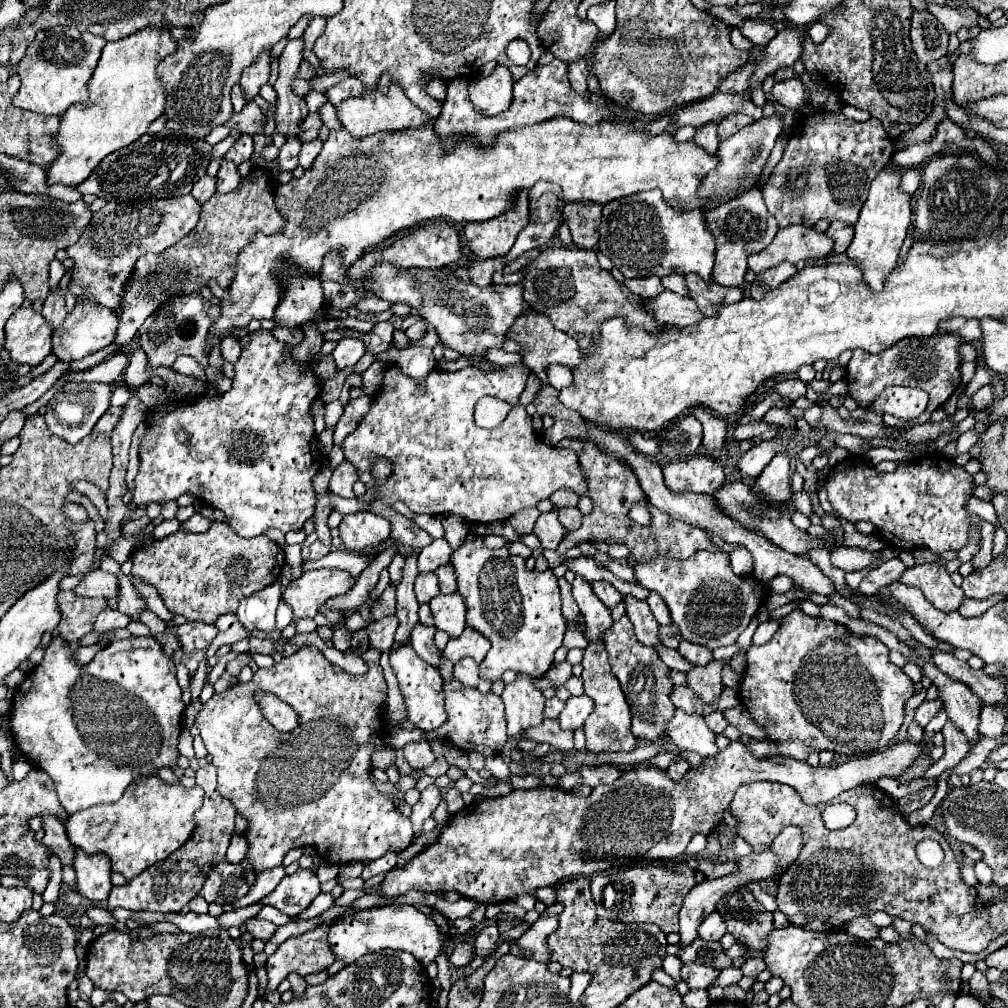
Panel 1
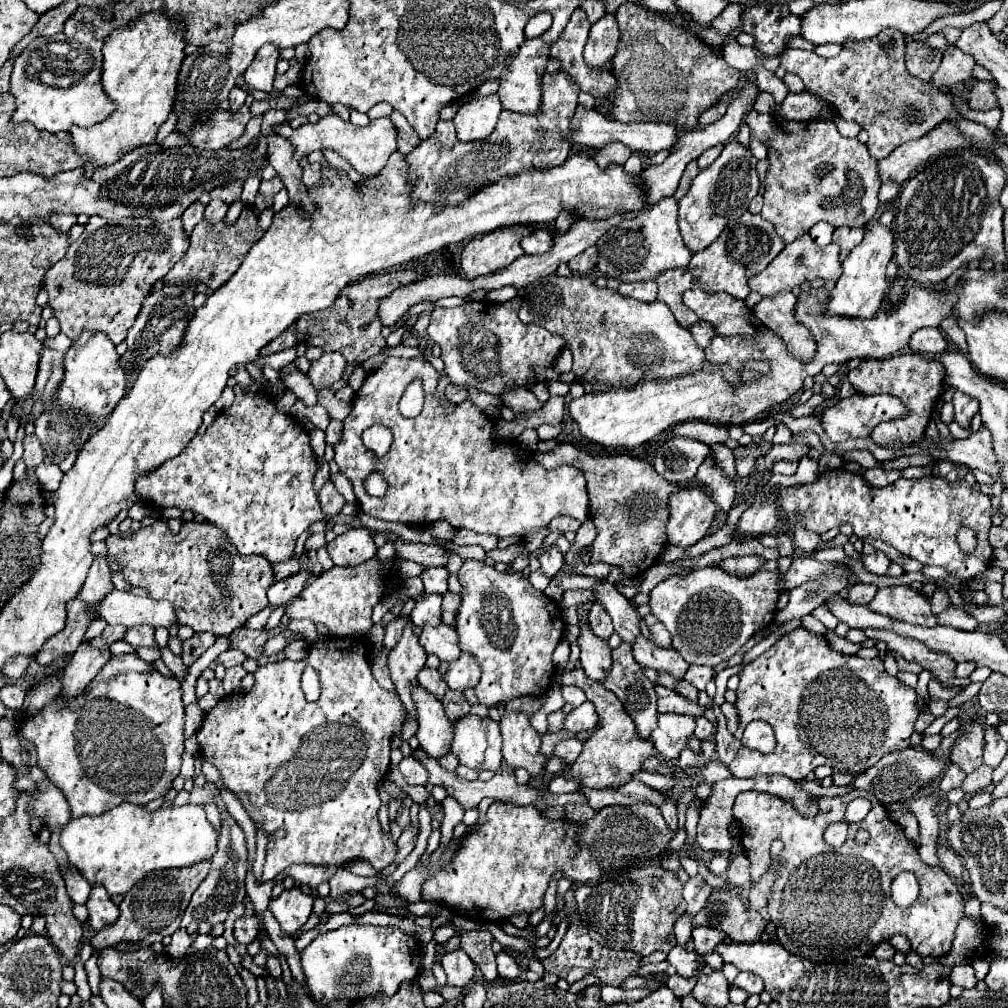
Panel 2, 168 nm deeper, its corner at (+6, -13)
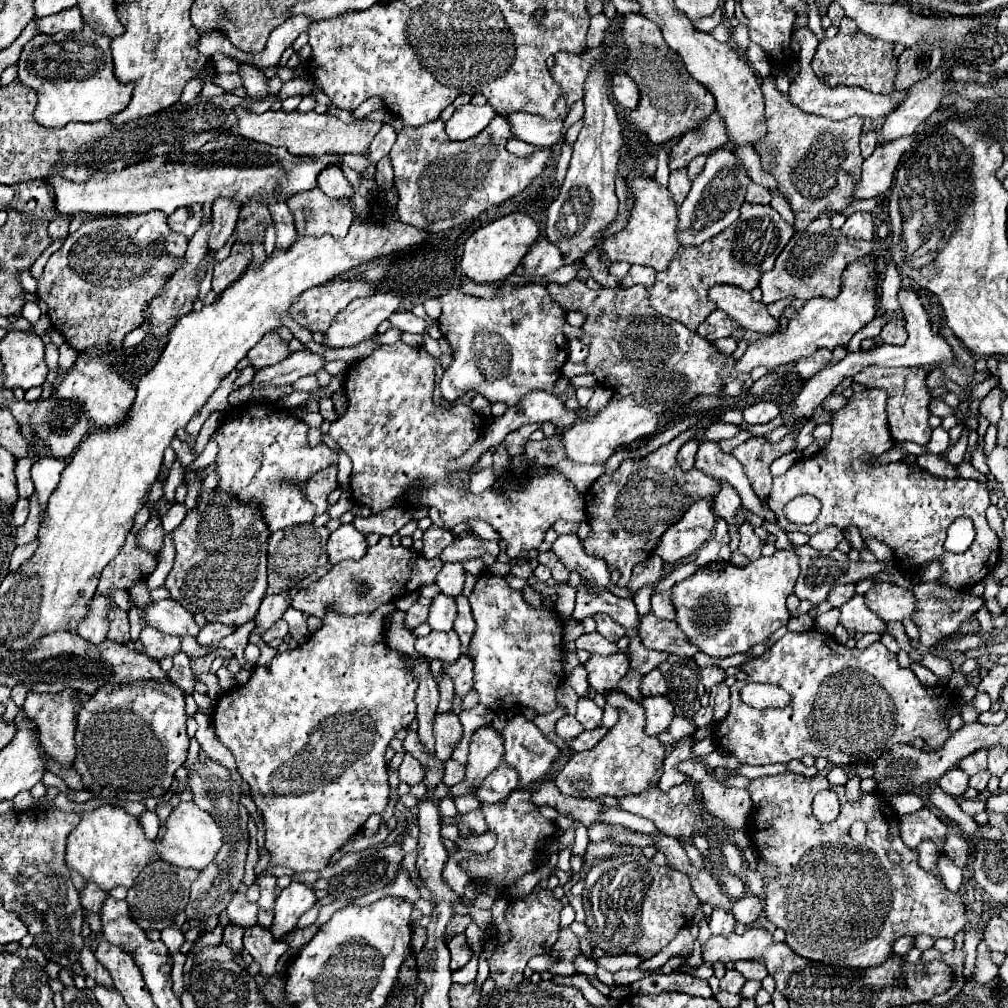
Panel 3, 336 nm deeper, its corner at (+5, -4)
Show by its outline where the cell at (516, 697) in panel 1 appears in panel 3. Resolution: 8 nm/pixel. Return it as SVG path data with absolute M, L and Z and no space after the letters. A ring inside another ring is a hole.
M523 716L507 722L503 730L505 760L519 774L519 784L531 788L535 780L547 774L553 760L559 756L555 742L543 736L543 732Z

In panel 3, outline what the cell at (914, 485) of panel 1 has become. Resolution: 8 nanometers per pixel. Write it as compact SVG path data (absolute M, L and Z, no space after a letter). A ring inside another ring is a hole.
M883 390L853 394L843 410L833 412L833 436L829 444L813 458L801 458L783 476L773 478L773 492L767 504L779 518L777 526L785 532L799 530L813 536L825 526L837 526L839 530L857 526L863 540L875 538L887 544L893 550L898 568L904 573L908 573L907 568L910 569L912 562L915 566L925 566L927 562L939 560L943 584L955 590L967 590L967 586L975 586L989 576L999 560L999 540L985 518L989 492L979 480L945 480L931 476L917 464L877 462L875 458L893 446L885 404L887 394ZM801 494L811 494L821 502L821 514L809 526L791 524L783 514L785 504ZM957 516L969 516L977 532L971 548L963 554L951 554L943 548L947 528Z

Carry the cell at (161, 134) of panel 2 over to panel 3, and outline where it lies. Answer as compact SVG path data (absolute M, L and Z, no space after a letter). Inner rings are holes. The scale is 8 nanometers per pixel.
M199 77L191 79L182 92L180 102L187 104L194 100L200 94L202 87L203 83Z

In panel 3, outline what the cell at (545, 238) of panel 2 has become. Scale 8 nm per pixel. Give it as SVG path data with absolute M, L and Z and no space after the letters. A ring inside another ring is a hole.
M539 238L523 258L523 268L527 276L547 276L563 266L563 256L559 256L559 248L555 244L547 242L545 238Z

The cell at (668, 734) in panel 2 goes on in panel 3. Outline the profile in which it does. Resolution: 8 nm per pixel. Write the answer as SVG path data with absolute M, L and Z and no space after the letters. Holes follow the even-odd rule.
M647 696L641 700L641 706L645 708L645 732L649 736L665 732L675 716L667 696Z

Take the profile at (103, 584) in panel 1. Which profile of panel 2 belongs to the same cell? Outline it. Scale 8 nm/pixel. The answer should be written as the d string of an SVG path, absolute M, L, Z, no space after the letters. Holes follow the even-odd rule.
M114 589L96 607L96 615L106 619L110 625L134 627L140 623L170 627L176 617L168 601L154 601L150 597L134 597L126 591Z

